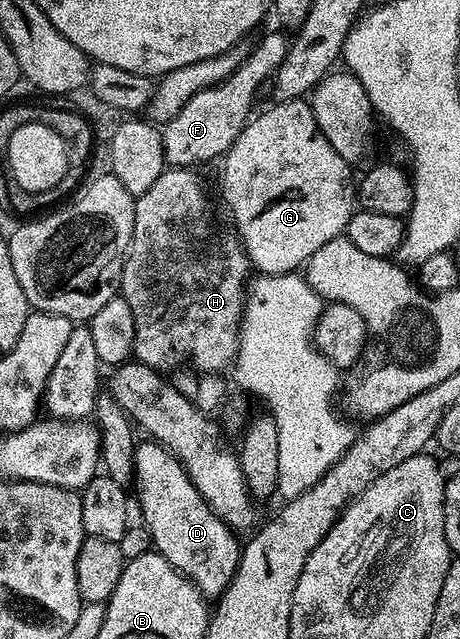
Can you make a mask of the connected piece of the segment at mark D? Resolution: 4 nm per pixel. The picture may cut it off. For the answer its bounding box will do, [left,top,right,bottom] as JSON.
[134,442,242,598]

